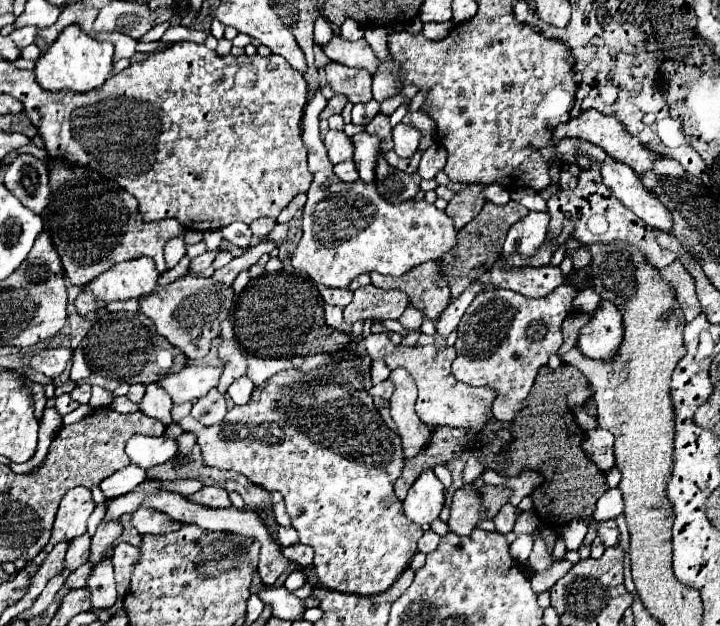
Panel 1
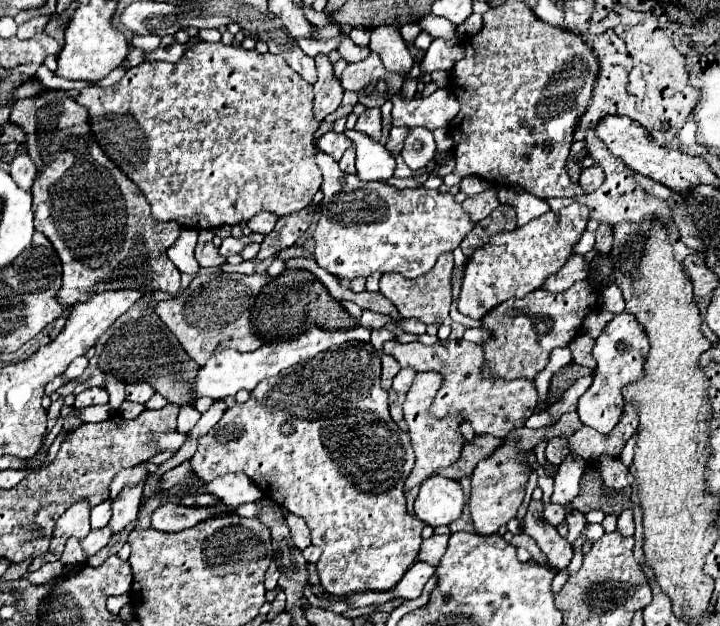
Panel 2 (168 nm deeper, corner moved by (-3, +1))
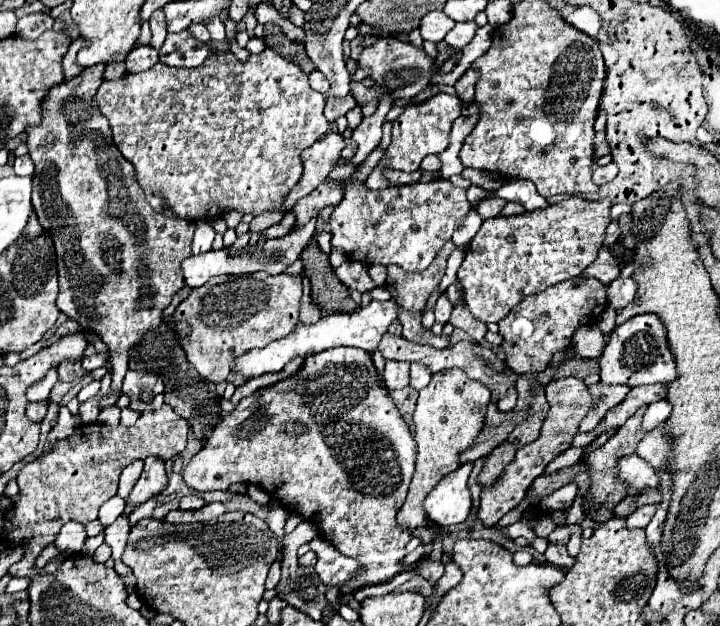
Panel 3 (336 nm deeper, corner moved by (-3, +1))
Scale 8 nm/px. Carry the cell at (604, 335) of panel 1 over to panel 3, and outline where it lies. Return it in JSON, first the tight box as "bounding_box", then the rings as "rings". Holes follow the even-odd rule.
{"bounding_box":[600,313,678,387],"rings":[[[654,313],[636,315],[628,319],[624,325],[616,327],[604,347],[600,357],[600,381],[606,385],[622,383],[628,387],[646,385],[646,383],[672,383],[678,377],[674,355],[668,347],[666,327],[660,317]]]}

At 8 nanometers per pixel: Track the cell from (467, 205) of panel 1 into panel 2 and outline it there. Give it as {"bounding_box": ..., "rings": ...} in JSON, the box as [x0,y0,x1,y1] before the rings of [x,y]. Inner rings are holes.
{"bounding_box":[462,187,500,223],"rings":[[[490,187],[474,197],[468,197],[464,203],[462,203],[462,209],[470,215],[470,221],[472,223],[478,223],[480,219],[488,217],[496,207],[500,205],[498,201],[498,195],[496,195],[496,189]]]}

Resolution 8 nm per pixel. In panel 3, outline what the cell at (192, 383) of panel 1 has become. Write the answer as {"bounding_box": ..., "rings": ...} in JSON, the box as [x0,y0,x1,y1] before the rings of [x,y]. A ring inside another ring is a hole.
{"bounding_box":[232,299,398,379],"rings":[[[394,299],[390,301],[372,301],[366,307],[358,307],[354,313],[336,313],[332,317],[320,317],[318,323],[314,325],[298,325],[296,331],[292,331],[288,337],[272,341],[268,347],[264,349],[252,349],[250,353],[238,357],[238,361],[234,363],[232,371],[240,371],[244,377],[252,379],[264,373],[278,373],[290,359],[294,357],[306,357],[308,353],[318,353],[324,351],[328,347],[336,347],[336,345],[350,345],[350,347],[360,347],[368,353],[372,353],[378,347],[378,341],[382,339],[382,335],[388,331],[390,323],[398,317],[398,303]]]}

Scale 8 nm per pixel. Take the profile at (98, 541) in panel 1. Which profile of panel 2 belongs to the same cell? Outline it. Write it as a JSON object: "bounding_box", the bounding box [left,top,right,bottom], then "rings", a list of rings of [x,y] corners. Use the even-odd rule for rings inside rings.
{"bounding_box":[108,483,142,533],"rings":[[[138,483],[136,487],[126,487],[114,501],[112,501],[112,519],[108,523],[108,527],[114,533],[120,533],[126,525],[130,525],[136,517],[138,517],[138,509],[140,509],[140,499],[142,499],[142,483]]]}

